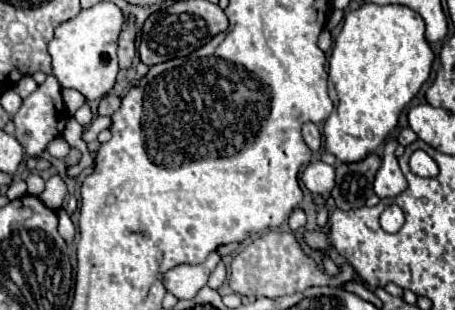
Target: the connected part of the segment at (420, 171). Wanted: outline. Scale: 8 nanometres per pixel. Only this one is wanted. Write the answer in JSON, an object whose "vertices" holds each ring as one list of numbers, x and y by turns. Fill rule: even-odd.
{"vertices":[[416,150,410,156,410,170,416,176,424,176,424,178,434,178,438,176,438,166,434,164,434,160,424,152,424,150]]}

